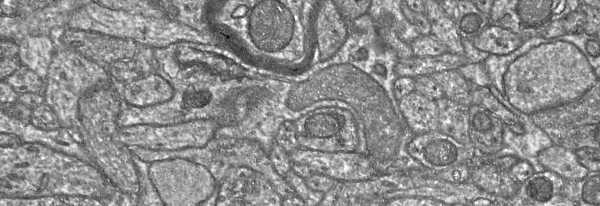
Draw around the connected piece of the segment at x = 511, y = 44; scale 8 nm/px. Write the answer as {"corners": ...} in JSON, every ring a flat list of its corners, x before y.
{"corners":[[490,23,472,42,481,51,507,55,516,50,523,40,511,30]]}

